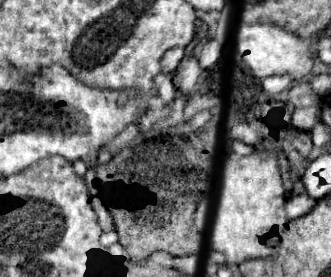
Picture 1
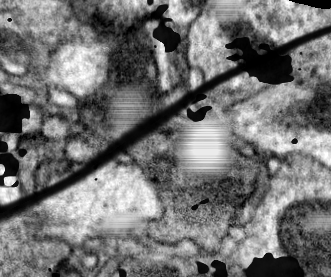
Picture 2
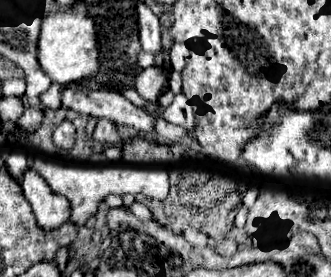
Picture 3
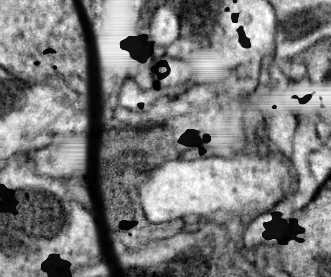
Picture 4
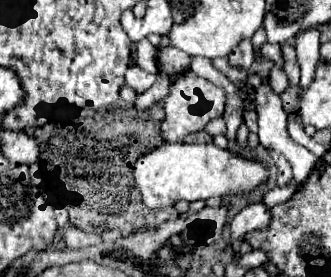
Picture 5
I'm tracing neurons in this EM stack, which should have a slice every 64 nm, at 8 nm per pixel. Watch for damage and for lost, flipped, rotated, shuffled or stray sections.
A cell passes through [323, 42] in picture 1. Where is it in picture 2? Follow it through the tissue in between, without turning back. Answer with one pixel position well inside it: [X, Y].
[13, 67]

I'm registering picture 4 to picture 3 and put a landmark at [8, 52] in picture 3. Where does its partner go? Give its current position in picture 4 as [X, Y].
[309, 37]

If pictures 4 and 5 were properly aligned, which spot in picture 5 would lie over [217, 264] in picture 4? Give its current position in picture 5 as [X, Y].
[201, 254]

